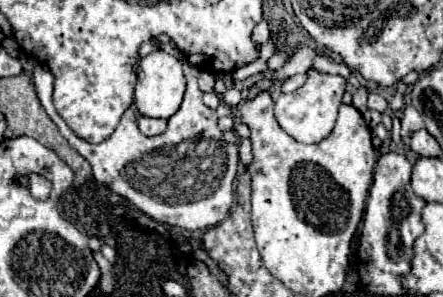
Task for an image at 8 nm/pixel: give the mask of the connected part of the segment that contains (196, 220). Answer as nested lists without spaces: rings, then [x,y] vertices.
[[[186,59],[182,61],[182,65],[184,65],[184,77],[188,81],[184,101],[182,101],[180,109],[168,119],[168,129],[158,137],[142,135],[138,129],[138,123],[136,123],[134,109],[128,109],[108,139],[104,139],[98,145],[84,141],[84,139],[76,137],[76,133],[72,133],[72,129],[68,129],[68,125],[60,117],[60,113],[56,113],[56,107],[52,101],[54,81],[52,81],[52,73],[48,73],[48,69],[44,69],[44,65],[38,65],[34,69],[34,85],[36,85],[36,93],[38,93],[42,107],[46,109],[48,117],[58,125],[62,137],[92,165],[92,173],[94,173],[94,179],[98,185],[128,199],[134,207],[138,207],[142,213],[146,213],[148,217],[152,217],[158,223],[166,223],[170,227],[182,227],[182,229],[192,231],[192,229],[214,227],[220,221],[224,221],[224,217],[228,217],[230,205],[234,199],[232,185],[234,185],[236,167],[238,167],[238,145],[230,145],[224,141],[222,131],[218,129],[216,111],[212,111],[210,107],[204,105],[202,91],[198,89],[198,83],[196,83],[196,75],[200,73],[200,69],[190,65]]]

